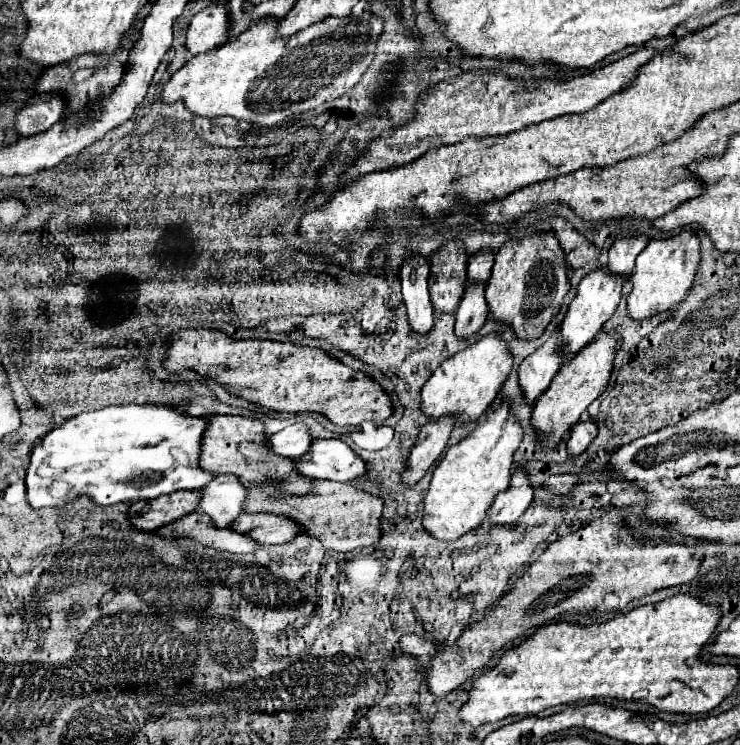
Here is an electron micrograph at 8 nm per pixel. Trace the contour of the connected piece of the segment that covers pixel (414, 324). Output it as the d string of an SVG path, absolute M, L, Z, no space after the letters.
M415 255L405 259L401 273L401 287L403 287L403 303L407 309L407 319L411 331L419 335L427 335L433 329L433 307L429 301L429 263L427 259Z

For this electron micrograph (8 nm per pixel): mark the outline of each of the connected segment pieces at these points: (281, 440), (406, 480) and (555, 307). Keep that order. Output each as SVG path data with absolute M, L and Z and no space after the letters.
M303 423L289 425L283 431L267 437L267 445L271 453L279 457L289 457L289 459L303 455L303 451L307 451L307 443L311 443L311 435Z
M443 419L443 423L427 423L421 429L421 433L409 453L407 465L401 473L403 487L411 489L427 473L427 469L443 453L451 431L453 431L453 427L451 427L451 423L447 423L447 419Z
M541 233L521 241L509 239L495 253L495 265L485 285L491 317L501 325L509 325L521 341L541 337L545 327L559 313L563 297L569 291L567 271L565 253L553 233Z

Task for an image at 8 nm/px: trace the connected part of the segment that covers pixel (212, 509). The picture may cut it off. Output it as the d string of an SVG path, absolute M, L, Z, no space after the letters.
M217 475L211 483L199 489L197 511L209 515L213 527L225 529L231 519L243 513L245 497L247 491L235 475Z

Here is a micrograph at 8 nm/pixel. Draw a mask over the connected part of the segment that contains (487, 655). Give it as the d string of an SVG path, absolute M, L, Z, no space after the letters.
M613 509L609 513L605 513L603 517L591 521L589 525L585 525L583 529L563 535L557 541L553 541L531 565L529 569L523 573L523 577L519 577L511 591L505 593L501 597L501 601L479 621L471 623L457 639L453 645L449 647L435 647L435 641L427 639L427 637L419 637L419 635L405 635L399 639L399 649L405 655L411 655L413 659L417 659L417 671L425 675L427 687L435 697L445 697L447 693L455 691L461 683L465 683L467 679L471 679L475 673L479 673L487 661L505 645L509 645L513 639L525 635L525 631L535 629L537 625L545 625L551 623L553 619L569 613L569 615L587 615L587 613L599 613L605 597L613 595L613 611L623 609L629 601L651 595L653 591L665 589L665 587L673 587L673 585L683 585L689 583L691 579L695 579L697 571L699 571L699 555L697 555L697 547L695 545L685 545L685 543L673 543L673 541L637 541L633 537L629 537L627 527L621 523L623 521L623 511L621 509Z

